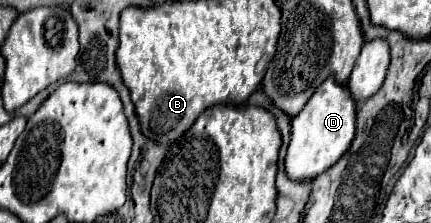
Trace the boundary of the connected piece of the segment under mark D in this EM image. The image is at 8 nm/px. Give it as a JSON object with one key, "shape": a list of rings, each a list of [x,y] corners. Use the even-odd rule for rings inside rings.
{"shape":[[[334,76],[324,80],[320,88],[312,94],[304,110],[292,118],[292,136],[286,154],[286,176],[290,180],[312,180],[334,166],[344,152],[350,148],[350,142],[356,134],[356,104],[350,98],[350,92],[340,86]]]}

